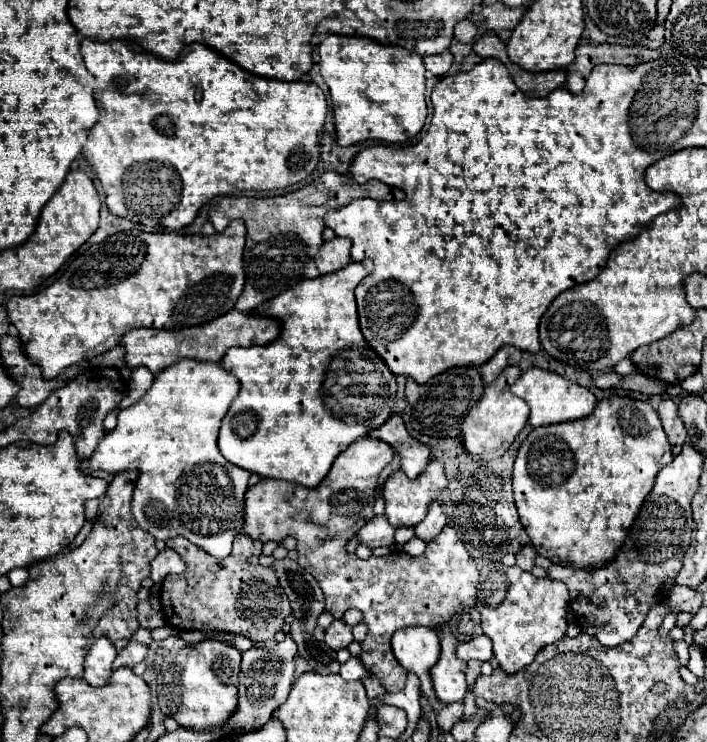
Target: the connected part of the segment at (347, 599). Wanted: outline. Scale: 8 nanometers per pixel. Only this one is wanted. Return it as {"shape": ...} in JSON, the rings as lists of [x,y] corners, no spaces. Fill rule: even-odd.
{"shape":[[[361,437],[336,457],[330,473],[318,487],[310,489],[290,481],[260,479],[254,487],[248,487],[244,507],[244,533],[248,537],[260,539],[262,543],[280,543],[284,537],[292,535],[298,541],[298,561],[318,579],[326,597],[326,611],[334,617],[342,617],[348,609],[362,611],[368,637],[362,643],[364,653],[360,659],[366,671],[378,677],[388,693],[396,693],[406,685],[406,669],[398,665],[390,649],[392,633],[408,625],[438,627],[448,623],[460,609],[476,603],[478,585],[476,563],[456,531],[448,525],[426,545],[426,551],[420,557],[398,551],[398,555],[372,555],[364,560],[346,551],[346,545],[360,527],[374,517],[374,485],[378,473],[392,457],[394,451],[384,441]]]}

